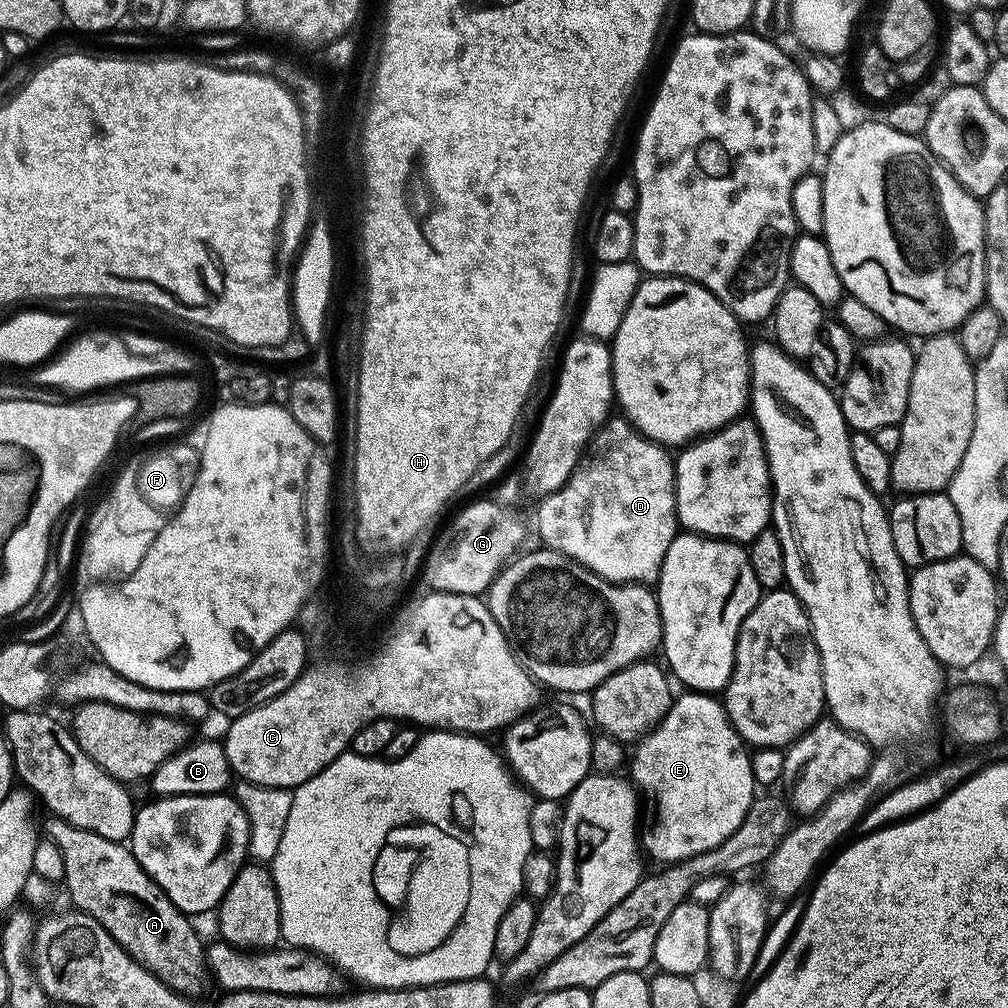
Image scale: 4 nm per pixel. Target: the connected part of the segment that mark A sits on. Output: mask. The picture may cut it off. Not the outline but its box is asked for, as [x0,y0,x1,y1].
[42,818,206,994]

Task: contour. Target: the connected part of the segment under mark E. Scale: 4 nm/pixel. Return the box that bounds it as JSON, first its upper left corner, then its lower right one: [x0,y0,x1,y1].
[630,690,758,866]

